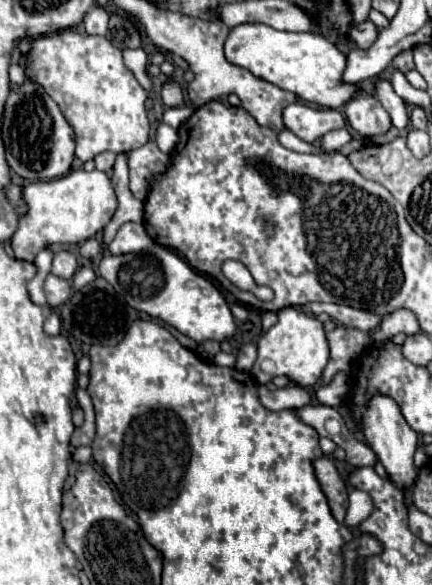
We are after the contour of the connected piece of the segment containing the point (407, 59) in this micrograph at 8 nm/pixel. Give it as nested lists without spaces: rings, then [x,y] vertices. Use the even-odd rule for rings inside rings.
[[[407,49],[401,51],[391,63],[395,69],[401,70],[403,73],[407,73],[408,71],[414,69],[414,61],[413,61],[413,54],[412,49]]]

